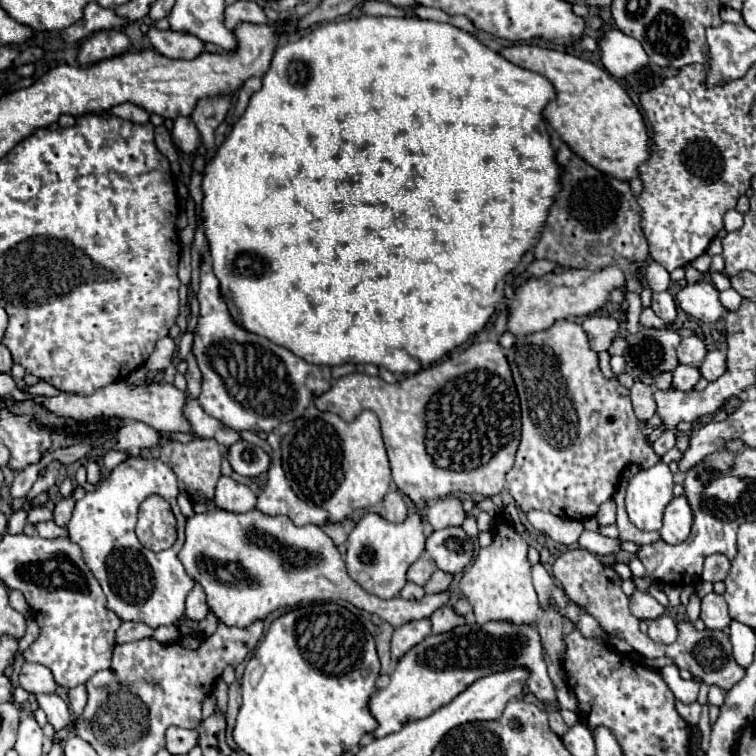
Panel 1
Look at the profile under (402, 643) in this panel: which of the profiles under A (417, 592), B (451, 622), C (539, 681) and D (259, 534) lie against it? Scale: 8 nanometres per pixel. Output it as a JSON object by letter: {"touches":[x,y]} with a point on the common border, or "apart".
{"A":"apart","B":{"touches":[431,625]},"C":{"touches":[412,647]},"D":{"touches":[411,620]}}

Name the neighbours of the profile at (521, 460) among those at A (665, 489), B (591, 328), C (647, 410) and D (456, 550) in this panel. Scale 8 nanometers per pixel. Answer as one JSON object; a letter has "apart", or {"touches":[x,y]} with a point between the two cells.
{"A":{"touches":[650,466]},"B":{"touches":[587,339]},"C":{"touches":[633,409]},"D":"apart"}

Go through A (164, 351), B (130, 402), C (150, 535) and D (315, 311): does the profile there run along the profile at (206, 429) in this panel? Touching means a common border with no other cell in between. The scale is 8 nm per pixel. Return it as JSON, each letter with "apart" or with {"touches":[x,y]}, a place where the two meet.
{"A":"apart","B":{"touches":[186,417]},"C":"apart","D":"apart"}

